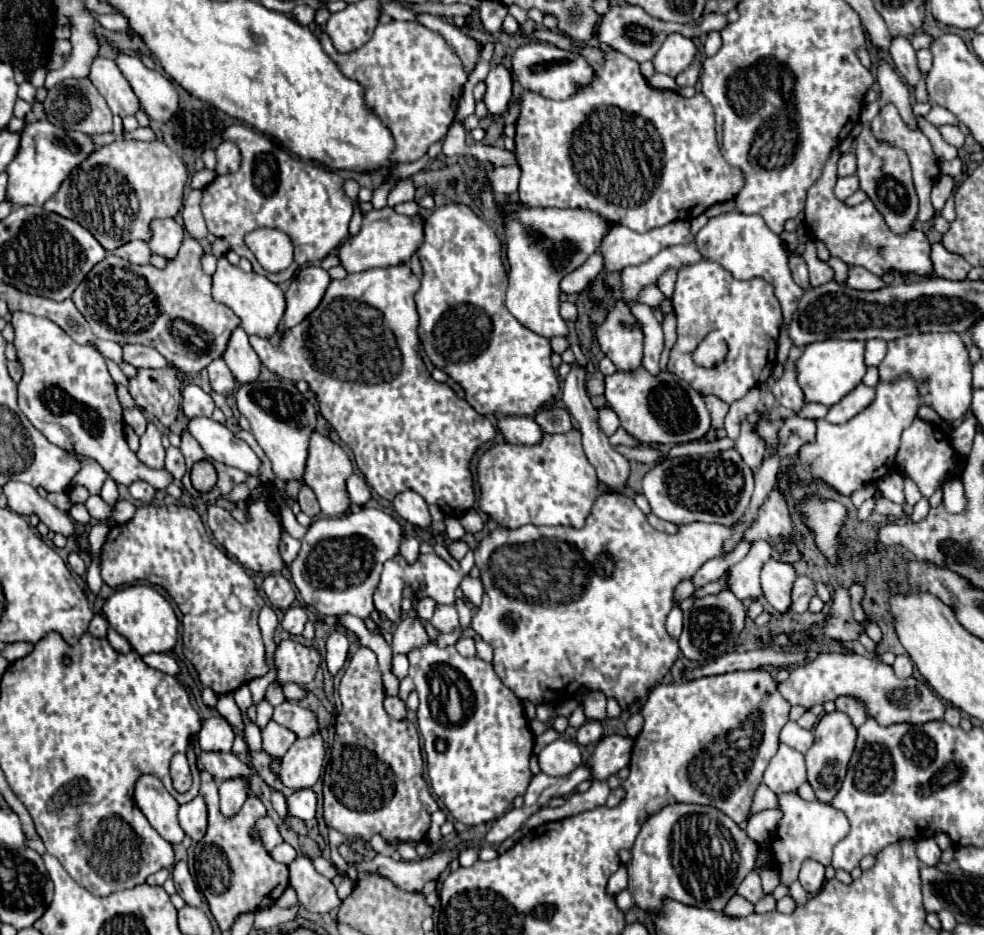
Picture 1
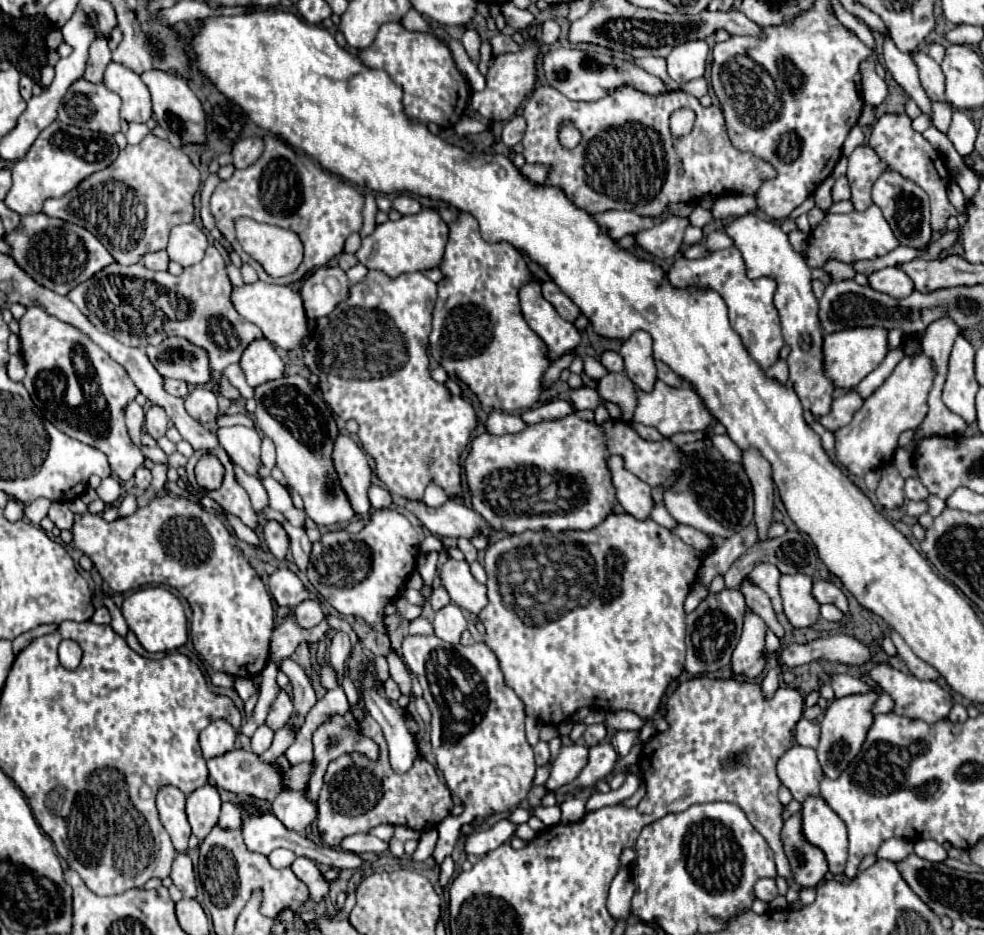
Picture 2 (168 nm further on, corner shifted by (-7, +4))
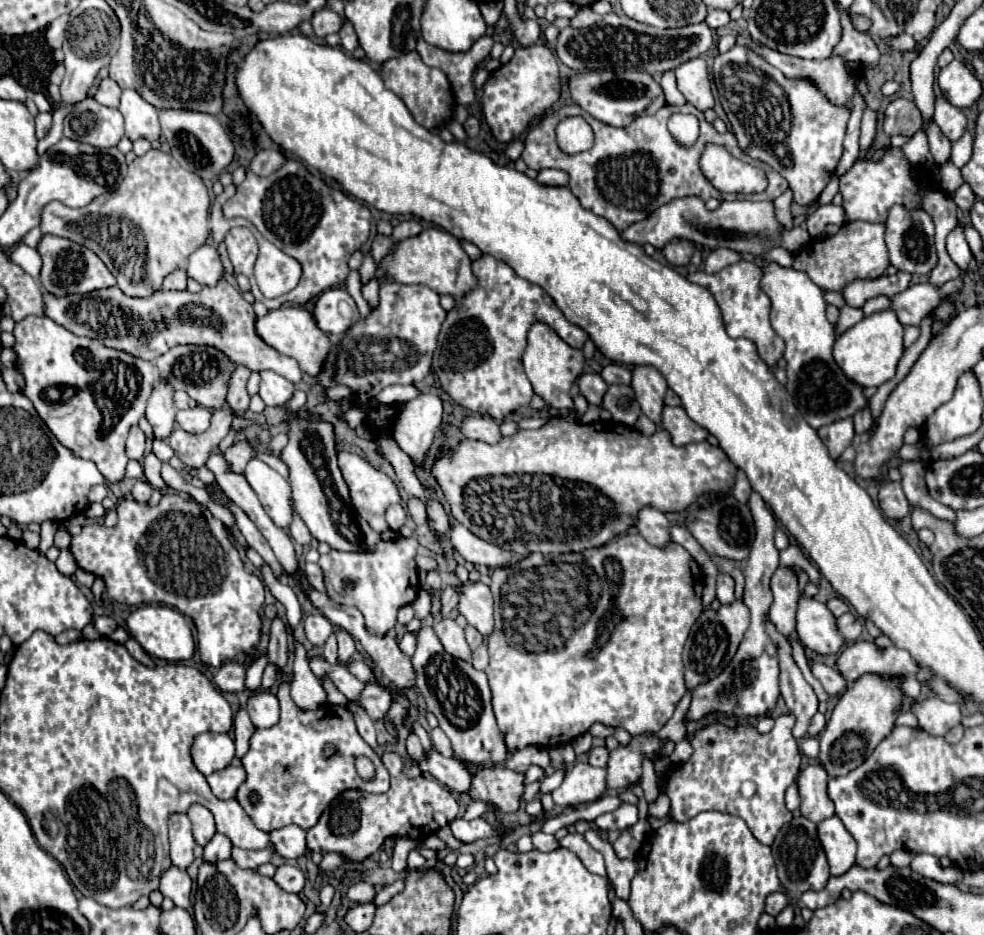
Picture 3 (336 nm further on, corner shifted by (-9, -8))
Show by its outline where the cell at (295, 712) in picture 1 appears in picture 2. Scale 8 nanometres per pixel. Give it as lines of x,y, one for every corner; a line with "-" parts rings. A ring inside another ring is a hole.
279,691
279,695
275,697
275,701
269,707
269,715
265,719
265,725
271,727
273,731
277,731
289,721
291,713
293,713
293,701
287,697
285,691

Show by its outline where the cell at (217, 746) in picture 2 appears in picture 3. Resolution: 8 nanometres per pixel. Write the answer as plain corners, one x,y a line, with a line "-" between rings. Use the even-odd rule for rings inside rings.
203,733
193,741
191,755
197,769
203,775
211,775
231,765
235,757
235,743
229,735
223,733

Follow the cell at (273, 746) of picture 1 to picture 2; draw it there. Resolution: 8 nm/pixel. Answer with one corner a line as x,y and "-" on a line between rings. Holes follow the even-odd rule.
287,657
287,659
281,661
279,671
283,671
283,673
289,677
291,685
293,685
295,711
293,711
293,715
291,715
291,721
293,721
293,725
299,729
299,727
303,725
303,719
305,719
305,715
309,713
309,709
317,703
315,691
313,691
311,683
309,683
305,671
303,671
291,657

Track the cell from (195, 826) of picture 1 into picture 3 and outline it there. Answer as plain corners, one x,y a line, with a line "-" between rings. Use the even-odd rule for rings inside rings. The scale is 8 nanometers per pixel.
193,805
193,807
189,807
187,815
193,823
193,837
195,837
197,845
205,847
211,841
211,837
215,835
215,819
213,819
211,811
203,805

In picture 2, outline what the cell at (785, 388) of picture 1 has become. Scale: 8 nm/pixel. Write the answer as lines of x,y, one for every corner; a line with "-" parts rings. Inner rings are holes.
751,213
731,221
723,231
735,241
735,247
741,251
749,279
757,277
775,279
777,291
773,303
781,317
783,339
791,347
791,353
787,357
789,365
787,385
797,393
803,407
811,411
813,417
827,415
827,411
831,411
835,387
823,369
823,327
819,327
819,315
817,315
819,303
811,289
811,269
807,267
805,257
793,251
787,235
781,231
777,223
757,219

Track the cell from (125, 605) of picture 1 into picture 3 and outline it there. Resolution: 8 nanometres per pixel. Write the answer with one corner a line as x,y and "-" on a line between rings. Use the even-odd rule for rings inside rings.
141,605
129,615
127,627
129,627
131,637
137,639
141,643
141,647
151,657
157,657
157,659
163,659
163,661
187,661
195,653
195,641
193,641
191,629
185,623
183,615
173,607
167,607
167,605

